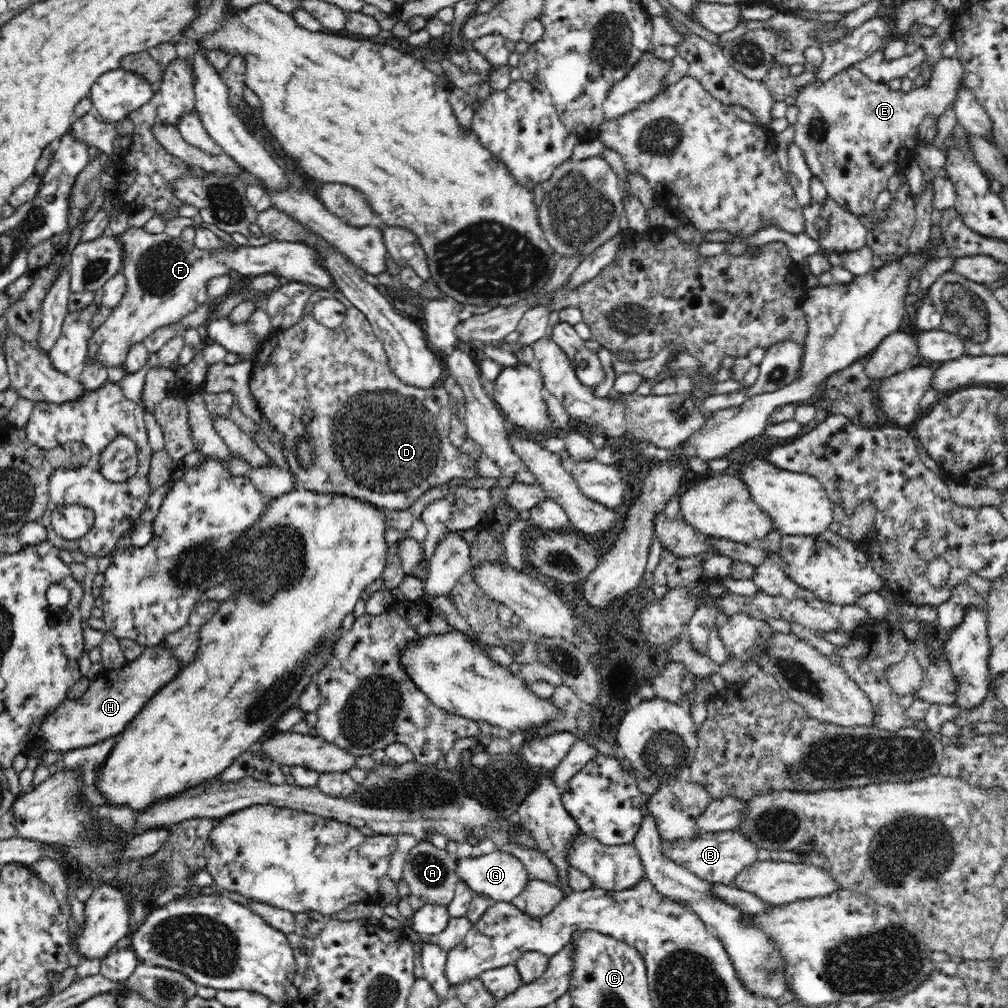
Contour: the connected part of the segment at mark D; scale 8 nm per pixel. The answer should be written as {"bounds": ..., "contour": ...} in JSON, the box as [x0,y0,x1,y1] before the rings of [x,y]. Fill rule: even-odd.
{"bounds":[248,288,476,511],"contour":[[[320,288],[320,290],[314,291],[312,296],[307,300],[307,305],[304,307],[302,316],[298,319],[298,322],[288,328],[274,330],[271,334],[271,341],[263,346],[263,352],[258,357],[254,369],[251,370],[248,389],[250,389],[250,395],[254,397],[260,413],[266,419],[266,423],[272,427],[274,433],[280,435],[280,452],[286,461],[286,466],[288,466],[287,472],[293,476],[293,485],[296,489],[306,489],[324,494],[348,495],[372,503],[372,505],[382,510],[397,511],[398,509],[408,509],[414,500],[420,498],[424,492],[434,485],[443,482],[449,483],[456,478],[472,478],[475,476],[476,465],[472,463],[468,455],[462,455],[460,449],[456,448],[451,440],[449,440],[452,412],[450,412],[450,396],[446,388],[440,386],[439,388],[421,389],[402,382],[389,367],[387,354],[385,353],[382,341],[373,333],[373,328],[370,326],[368,319],[340,291],[331,288]],[[324,298],[335,298],[347,308],[344,322],[338,328],[334,328],[334,330],[330,330],[322,326],[319,322],[316,322],[316,319],[311,313],[313,304]],[[309,410],[310,423],[312,424],[309,424],[307,427],[307,424],[305,424],[305,415]],[[304,434],[310,434],[314,438],[315,450],[317,451],[314,465],[310,468],[310,471],[302,469],[298,465],[298,461],[296,461],[296,455],[294,455],[294,441],[298,439],[298,436],[304,436]]]}

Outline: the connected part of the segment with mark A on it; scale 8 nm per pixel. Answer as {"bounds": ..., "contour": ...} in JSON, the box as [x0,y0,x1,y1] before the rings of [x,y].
{"bounds":[403,843,460,907],"contour":[[[418,843],[410,851],[404,866],[403,877],[410,886],[410,894],[420,897],[426,904],[448,907],[454,899],[455,890],[460,876],[457,874],[457,864],[454,855],[445,849],[438,849],[432,843]]]}

